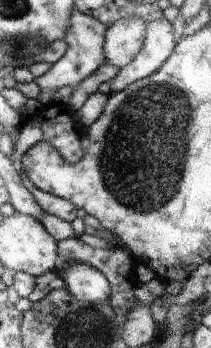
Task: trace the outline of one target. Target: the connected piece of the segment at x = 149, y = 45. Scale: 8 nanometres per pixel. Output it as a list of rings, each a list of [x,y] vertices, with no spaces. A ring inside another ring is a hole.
[[[165,18],[148,23],[143,50],[109,81],[112,92],[120,92],[137,80],[146,79],[158,71],[174,54],[177,42],[172,24]]]

